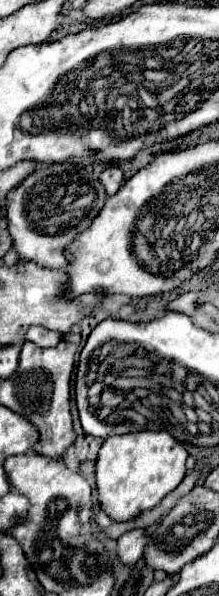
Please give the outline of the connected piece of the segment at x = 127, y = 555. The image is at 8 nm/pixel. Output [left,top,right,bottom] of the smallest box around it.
[118,529,150,563]

